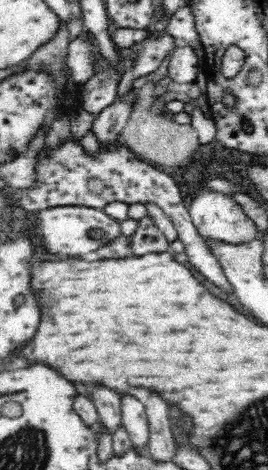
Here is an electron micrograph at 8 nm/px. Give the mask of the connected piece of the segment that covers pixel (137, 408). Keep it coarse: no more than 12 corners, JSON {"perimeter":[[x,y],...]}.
{"perimeter":[[133,396],[121,400],[122,424],[132,448],[150,437],[143,404]]}

